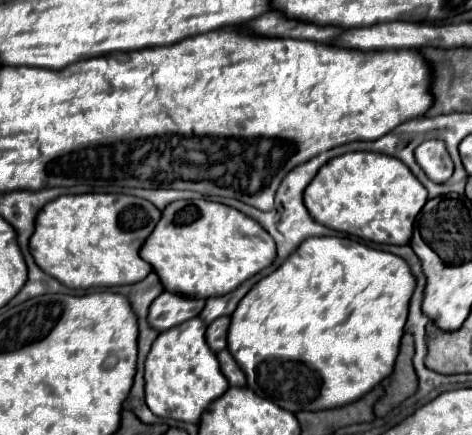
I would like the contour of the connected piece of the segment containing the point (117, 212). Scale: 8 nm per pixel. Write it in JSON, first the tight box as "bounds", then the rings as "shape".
{"bounds":[31,193,161,289],"shape":[[[115,193],[61,195],[43,205],[35,217],[31,255],[35,263],[59,283],[71,289],[131,285],[147,277],[151,265],[139,257],[139,249],[155,229],[161,211],[139,197]]]}

